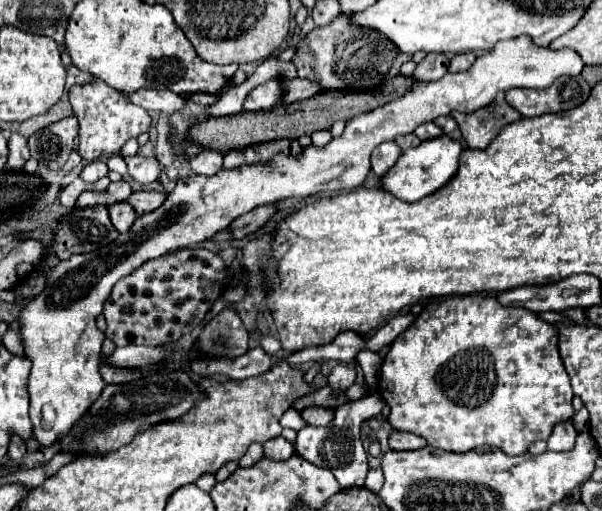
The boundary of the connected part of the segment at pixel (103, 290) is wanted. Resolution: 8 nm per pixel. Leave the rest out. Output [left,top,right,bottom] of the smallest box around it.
[20,36,584,446]

